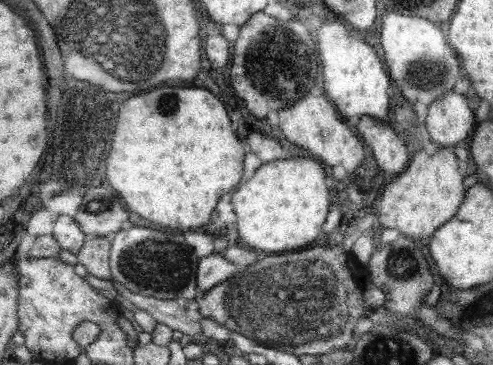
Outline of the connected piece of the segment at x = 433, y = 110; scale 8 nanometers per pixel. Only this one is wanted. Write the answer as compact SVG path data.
M446 93L429 105L425 126L438 149L456 147L474 129L474 113L460 93Z

